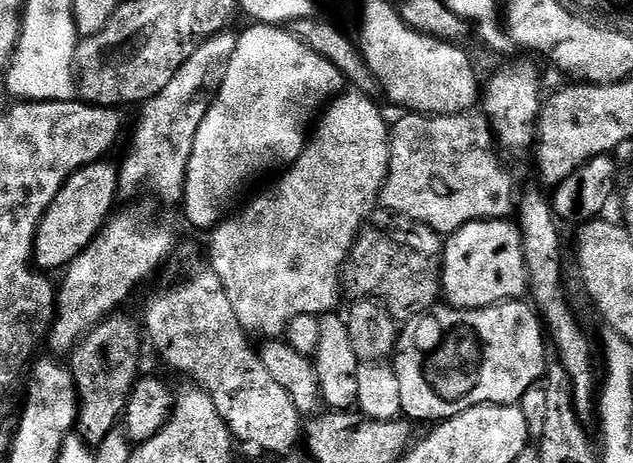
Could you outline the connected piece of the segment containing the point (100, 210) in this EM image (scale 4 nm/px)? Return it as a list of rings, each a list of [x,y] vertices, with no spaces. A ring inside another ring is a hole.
[[[110,160],[82,166],[68,179],[38,225],[38,236],[34,242],[37,269],[43,272],[61,271],[92,245],[94,238],[103,231],[108,219],[115,213],[118,182],[119,167],[115,163],[113,166]]]

